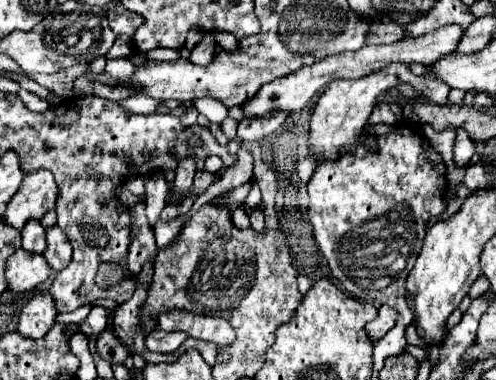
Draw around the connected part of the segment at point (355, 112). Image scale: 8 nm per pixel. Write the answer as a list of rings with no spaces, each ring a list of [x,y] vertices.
[[[390,63],[388,67],[370,73],[368,77],[360,77],[360,79],[336,79],[332,83],[328,83],[328,87],[324,89],[324,93],[320,95],[320,101],[312,113],[310,119],[310,151],[316,153],[318,161],[322,159],[338,159],[342,147],[352,149],[356,143],[356,137],[362,135],[362,129],[366,125],[368,115],[372,113],[378,95],[390,87],[396,87],[398,83],[412,83],[424,97],[428,97],[432,103],[444,105],[448,103],[448,85],[442,85],[442,81],[432,81],[428,77],[416,77],[410,73],[408,65],[404,63]]]

